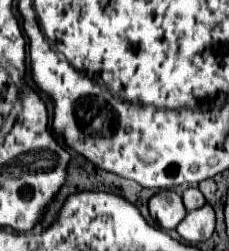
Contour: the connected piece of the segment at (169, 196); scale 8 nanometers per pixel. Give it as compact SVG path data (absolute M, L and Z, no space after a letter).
M162 190L154 194L148 202L150 216L164 230L174 230L186 216L186 208L182 204L182 196L174 190Z

